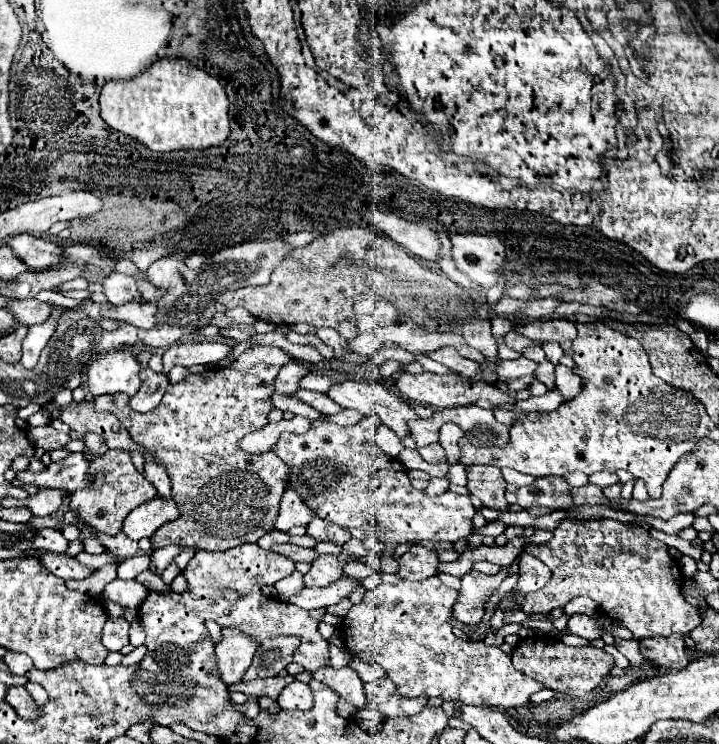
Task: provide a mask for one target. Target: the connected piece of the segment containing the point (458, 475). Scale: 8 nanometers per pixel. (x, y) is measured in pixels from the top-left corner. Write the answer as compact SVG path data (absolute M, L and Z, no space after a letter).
M459 463L457 465L451 465L451 469L447 473L447 479L453 485L465 485L465 467L461 467Z

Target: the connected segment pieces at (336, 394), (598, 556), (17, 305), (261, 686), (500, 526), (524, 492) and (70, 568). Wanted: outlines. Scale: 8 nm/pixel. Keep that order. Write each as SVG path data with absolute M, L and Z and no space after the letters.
M367 381L335 383L329 389L329 397L341 407L361 411L363 415L377 415L381 423L401 439L409 435L407 423L417 419L413 407L405 399L391 395L379 383L367 383Z
M565 519L553 531L551 541L539 545L527 545L527 553L543 561L553 575L543 589L525 595L521 605L525 613L551 613L553 609L563 609L573 597L585 595L597 603L599 611L605 617L627 627L635 635L635 639L689 633L701 623L699 611L693 605L689 605L681 595L681 569L677 561L673 563L667 545L663 541L653 539L643 529L631 529L615 519L591 519L591 521Z
M13 299L13 303L9 303L7 309L15 311L19 323L23 323L23 325L35 325L37 323L39 325L39 323L45 323L53 315L55 305L43 303L37 299Z
M285 675L285 677L267 677L267 679L255 679L249 683L235 683L235 685L227 685L229 693L241 691L245 695L255 695L255 697L269 697L273 701L277 701L279 693L283 691L285 685L289 685L291 681L295 681L293 677Z
M493 521L493 523L489 523L487 527L481 527L481 529L475 529L473 533L481 533L481 535L493 535L493 537L497 537L497 535L501 535L503 531L507 529L507 525L503 523L503 521Z
M563 477L537 479L533 485L517 489L517 495L521 495L521 507L531 515L549 515L573 503Z
M47 551L41 557L41 563L49 571L53 571L55 577L59 577L63 581L67 581L67 579L85 579L85 577L95 573L93 567L81 565L75 557L71 557L71 555L57 555L57 553L51 553L51 551Z

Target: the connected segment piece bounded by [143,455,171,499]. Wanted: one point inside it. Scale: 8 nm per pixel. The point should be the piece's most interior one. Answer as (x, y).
(157, 477)

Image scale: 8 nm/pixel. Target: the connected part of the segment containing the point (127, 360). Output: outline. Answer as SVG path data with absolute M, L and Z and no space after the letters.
M109 351L91 361L87 369L87 385L93 397L117 391L135 395L141 387L139 371L141 365L131 351Z

